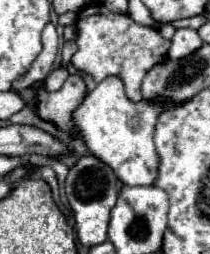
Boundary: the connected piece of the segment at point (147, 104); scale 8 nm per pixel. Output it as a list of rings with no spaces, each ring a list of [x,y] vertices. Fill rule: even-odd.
[[[107,77],[93,91],[87,93],[85,101],[73,111],[73,119],[75,119],[75,125],[81,131],[83,141],[87,143],[89,151],[97,159],[101,159],[103,163],[107,163],[115,171],[115,175],[119,177],[119,181],[123,185],[153,185],[157,181],[157,175],[159,175],[159,155],[157,155],[157,149],[153,145],[153,131],[155,131],[159,115],[163,113],[165,105],[169,105],[169,103],[171,101],[167,97],[157,97],[155,101],[149,101],[149,99],[131,101],[123,93],[121,79]]]

